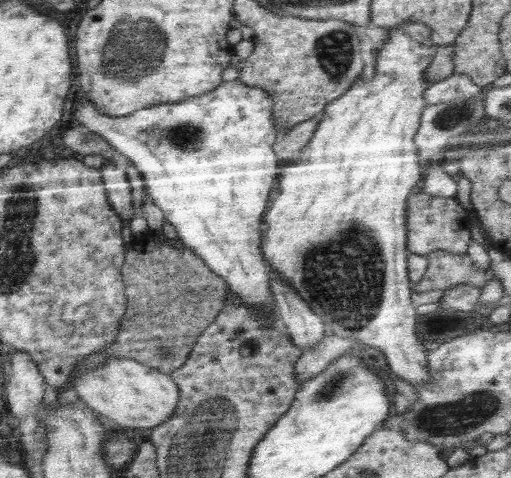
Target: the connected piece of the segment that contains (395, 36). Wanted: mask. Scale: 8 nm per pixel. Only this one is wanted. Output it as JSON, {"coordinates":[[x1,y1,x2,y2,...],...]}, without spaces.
{"coordinates":[[408,21,388,30,388,39,377,49,372,79,358,80,344,96,326,106,306,147,294,164,284,168,278,181,280,194,266,212,267,228,262,236,266,264,296,289,302,301,330,328,329,333,354,339,361,348,368,345,380,350,394,375,411,385,428,384,431,378,428,350,416,340,414,332,416,306,412,306,410,300,406,216,409,216,408,196,422,180,416,135,425,108,429,106,424,93,431,84,426,81,425,71,440,50,434,44,433,31,418,21]]}

